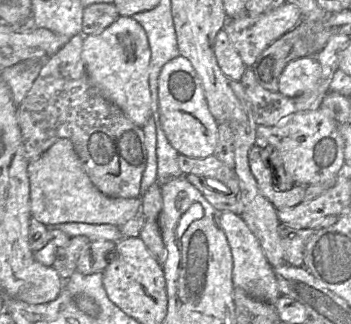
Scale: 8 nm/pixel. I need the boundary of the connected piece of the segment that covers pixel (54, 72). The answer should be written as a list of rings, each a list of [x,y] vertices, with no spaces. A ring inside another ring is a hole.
[[[82,34],[75,35],[45,61],[32,87],[17,107],[24,156],[28,162],[34,161],[57,140],[66,138],[73,144],[89,180],[101,193],[109,197],[140,198],[141,177],[146,166],[144,133],[142,128],[132,123],[117,106],[104,99],[92,86],[81,57],[83,40]]]

